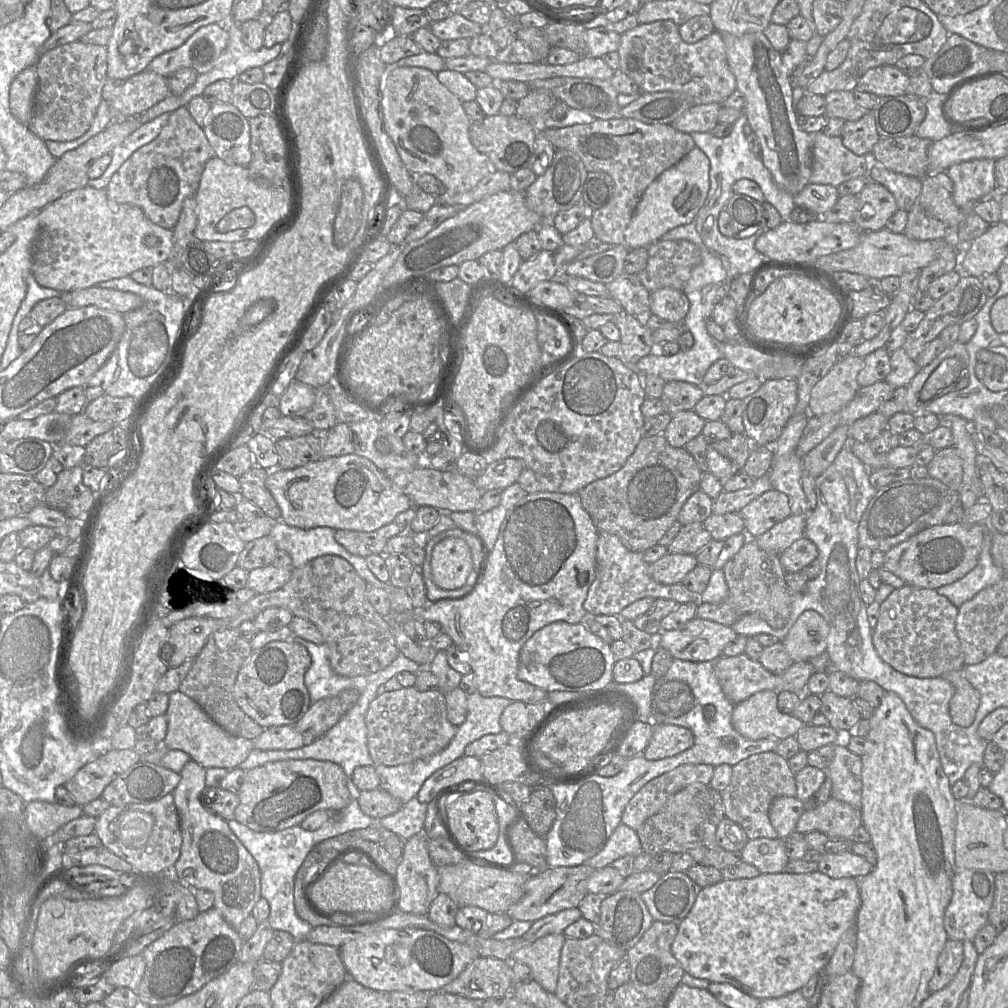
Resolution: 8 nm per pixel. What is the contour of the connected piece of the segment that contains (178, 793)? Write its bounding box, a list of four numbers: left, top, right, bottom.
[166,759,262,931]

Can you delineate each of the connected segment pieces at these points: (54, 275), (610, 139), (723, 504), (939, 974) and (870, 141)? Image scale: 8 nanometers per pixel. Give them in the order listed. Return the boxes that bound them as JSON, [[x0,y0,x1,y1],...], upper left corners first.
[[31,185,173,292],[544,118,695,245],[712,475,773,515],[928,938,963,993],[841,112,880,156]]

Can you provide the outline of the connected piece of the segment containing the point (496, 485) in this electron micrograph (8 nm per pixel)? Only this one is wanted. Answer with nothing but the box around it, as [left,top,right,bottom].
[475,458,525,492]

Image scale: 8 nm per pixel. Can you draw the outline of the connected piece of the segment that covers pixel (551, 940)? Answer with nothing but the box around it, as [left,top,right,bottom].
[510,933,565,995]

